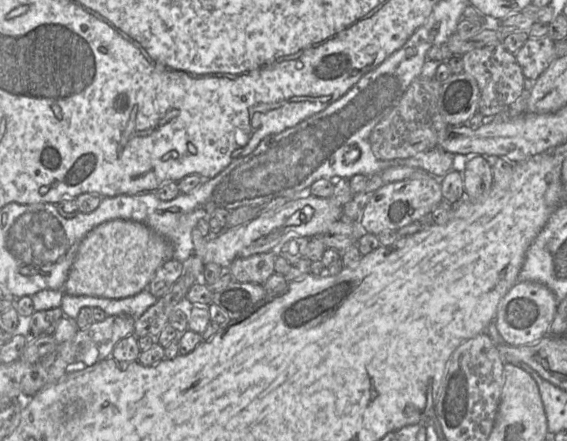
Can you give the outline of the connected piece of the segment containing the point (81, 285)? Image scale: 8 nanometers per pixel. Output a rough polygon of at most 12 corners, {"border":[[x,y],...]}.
{"border":[[145,224],[83,238],[62,290],[131,297],[172,257]]}

